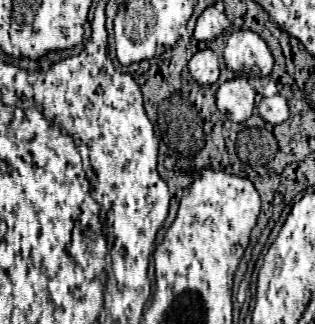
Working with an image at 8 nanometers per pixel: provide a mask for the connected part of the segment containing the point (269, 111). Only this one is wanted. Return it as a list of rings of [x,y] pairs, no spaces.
[[[280,94],[270,96],[270,98],[262,98],[262,102],[258,104],[258,112],[264,118],[264,122],[276,126],[282,124],[288,118],[288,104],[286,98],[282,98]]]

